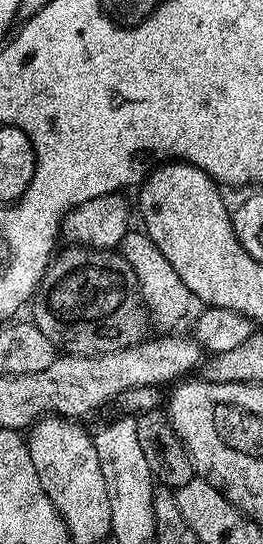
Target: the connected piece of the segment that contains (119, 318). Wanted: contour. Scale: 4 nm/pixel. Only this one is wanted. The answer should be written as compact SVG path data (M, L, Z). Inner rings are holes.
M71 244L61 253L44 271L29 306L34 325L55 347L66 355L91 357L147 340L152 329L150 314L142 303L136 275L121 252Z

